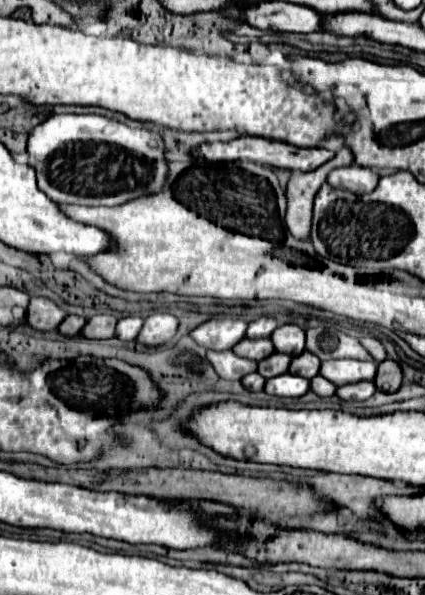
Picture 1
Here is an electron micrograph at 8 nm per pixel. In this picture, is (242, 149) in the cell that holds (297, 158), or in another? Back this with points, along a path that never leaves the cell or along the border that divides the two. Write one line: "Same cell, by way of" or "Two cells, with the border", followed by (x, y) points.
Same cell, by way of (269, 158)

